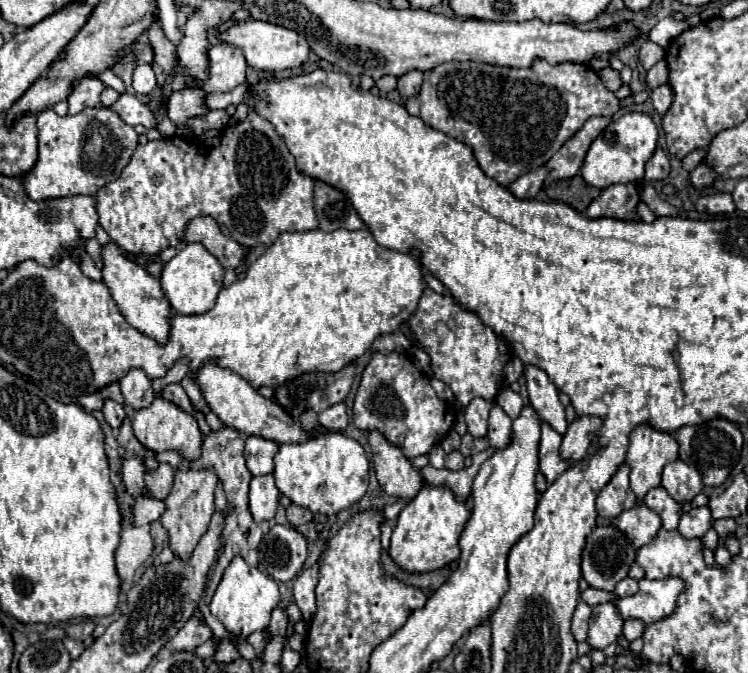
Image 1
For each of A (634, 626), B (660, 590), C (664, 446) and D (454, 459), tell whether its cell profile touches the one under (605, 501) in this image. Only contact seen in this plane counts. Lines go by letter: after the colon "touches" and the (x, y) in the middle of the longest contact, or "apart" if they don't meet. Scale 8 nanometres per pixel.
A: apart
B: apart
C: touches (629, 482)
D: apart

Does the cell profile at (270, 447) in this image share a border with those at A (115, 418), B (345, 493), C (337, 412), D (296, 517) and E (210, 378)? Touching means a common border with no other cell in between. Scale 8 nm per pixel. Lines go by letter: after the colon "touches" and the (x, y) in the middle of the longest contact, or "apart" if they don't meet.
A: apart
B: touches (273, 460)
C: apart
D: apart
E: touches (264, 437)

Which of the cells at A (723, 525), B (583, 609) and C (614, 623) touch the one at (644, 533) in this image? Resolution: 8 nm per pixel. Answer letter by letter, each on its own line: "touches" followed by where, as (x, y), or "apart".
A: apart
B: apart
C: apart

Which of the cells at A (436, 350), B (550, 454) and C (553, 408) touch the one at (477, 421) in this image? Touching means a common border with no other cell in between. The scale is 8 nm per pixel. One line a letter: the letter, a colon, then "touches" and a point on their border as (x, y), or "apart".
A: touches (478, 397)
B: apart
C: apart

